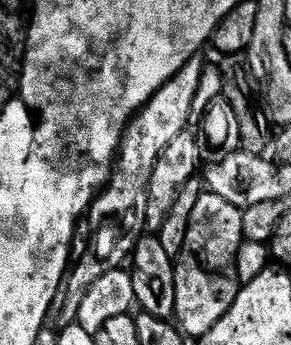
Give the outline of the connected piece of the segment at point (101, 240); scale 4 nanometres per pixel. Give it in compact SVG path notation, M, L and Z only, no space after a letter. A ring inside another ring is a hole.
M193 59L190 63L186 63L186 67L182 67L182 71L178 71L178 75L174 75L174 79L167 81L144 104L143 109L132 118L132 122L128 124L128 130L124 132L124 139L120 143L120 152L117 156L112 175L108 178L107 185L96 196L96 200L92 202L91 210L87 214L87 221L91 225L91 241L85 255L82 256L80 261L75 262L71 266L70 272L67 274L66 284L62 289L62 305L64 301L64 310L60 313L61 322L75 322L78 311L82 307L82 299L86 299L90 287L94 287L94 283L98 283L98 279L102 279L102 275L121 268L125 264L124 260L127 257L129 260L135 254L136 244L138 244L140 238L145 236L146 233L146 207L151 173L154 171L158 159L166 151L166 147L170 146L170 143L178 135L181 135L189 128L190 123L188 123L188 120L192 117L192 108L196 105L196 96L200 93L200 84L203 81L204 65L200 62L200 59Z

